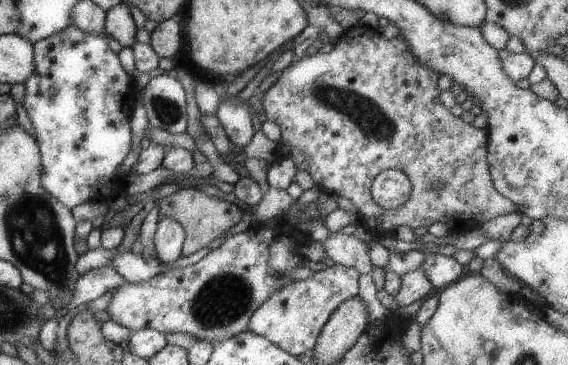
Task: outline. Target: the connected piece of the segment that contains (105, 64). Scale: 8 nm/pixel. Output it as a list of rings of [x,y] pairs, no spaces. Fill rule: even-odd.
[[[74,26],[32,45],[33,70],[24,80],[22,106],[31,122],[40,154],[40,187],[69,211],[89,201],[107,203],[125,193],[124,176],[118,175],[118,168],[132,144],[129,114],[135,93],[131,77],[124,73],[107,45],[105,35],[85,34]],[[50,87],[57,88],[54,97],[47,93]]]

